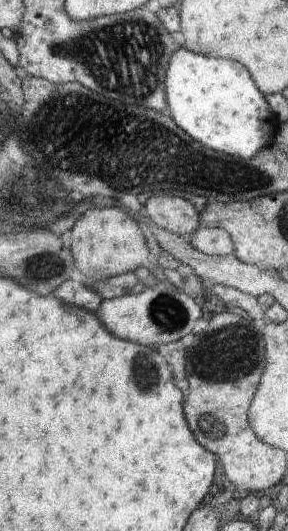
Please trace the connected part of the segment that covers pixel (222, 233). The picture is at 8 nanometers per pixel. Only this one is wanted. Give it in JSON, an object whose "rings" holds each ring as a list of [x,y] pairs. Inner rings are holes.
{"rings":[[[200,227],[190,234],[184,233],[183,235],[192,248],[205,255],[221,257],[233,252],[230,235],[222,228]]]}

